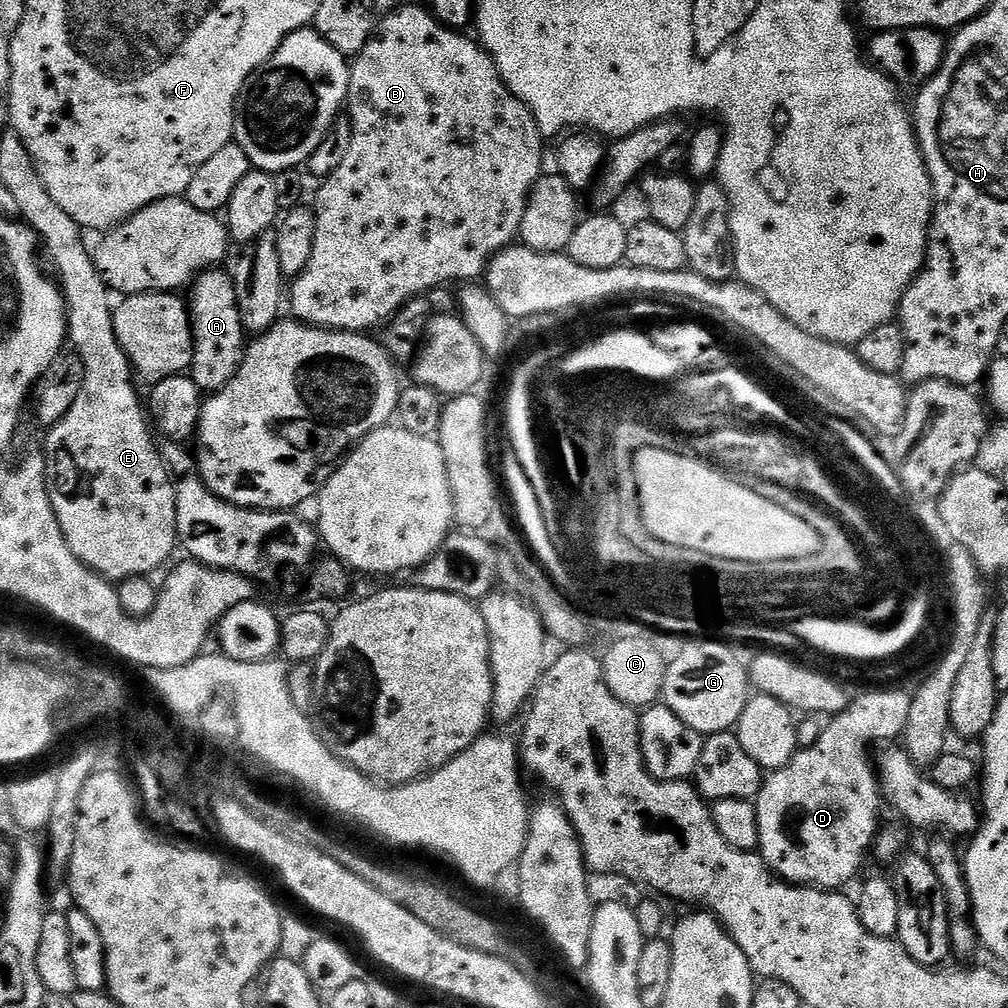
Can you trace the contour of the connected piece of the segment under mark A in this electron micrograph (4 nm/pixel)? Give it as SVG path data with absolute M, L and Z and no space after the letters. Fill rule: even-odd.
M219 267L200 273L190 285L192 293L186 296L186 303L192 318L192 337L196 349L192 355L190 375L200 387L201 393L211 394L222 390L234 378L244 361L246 331L239 313L238 298L235 296L235 282L228 272Z

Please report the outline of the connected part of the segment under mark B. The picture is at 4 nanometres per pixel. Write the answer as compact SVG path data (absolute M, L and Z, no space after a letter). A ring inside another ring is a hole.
M405 6L396 9L395 12L387 13L377 23L372 37L366 42L366 46L360 51L359 56L355 57L350 64L350 82L348 83L348 98L346 101L346 114L352 119L352 129L354 130L354 138L350 138L350 150L346 153L346 158L342 162L342 166L338 166L338 170L334 170L334 174L323 177L320 193L316 196L316 204L314 203L314 211L316 214L316 233L314 234L314 254L310 258L310 262L306 266L306 270L302 270L300 276L295 277L291 281L292 284L292 312L291 315L299 320L302 324L315 324L317 328L334 328L338 332L363 332L367 333L368 328L379 329L381 326L387 325L392 317L404 307L405 300L412 299L413 296L423 296L431 291L432 288L439 288L447 285L448 280L464 280L460 282L476 282L476 280L485 275L488 270L488 262L493 256L497 256L502 249L509 247L519 237L520 227L522 226L522 214L526 214L526 206L528 205L528 196L532 193L532 187L542 175L540 167L544 164L544 144L545 137L540 135L538 130L538 122L534 118L534 114L519 98L517 98L509 88L504 85L504 79L500 77L498 66L492 57L484 51L483 47L475 39L472 40L463 31L455 28L447 28L445 24L441 24L435 15L427 7L411 8Z

